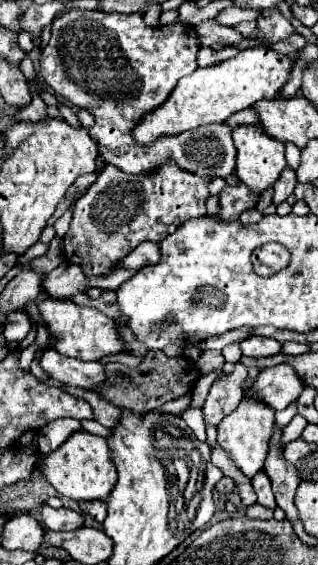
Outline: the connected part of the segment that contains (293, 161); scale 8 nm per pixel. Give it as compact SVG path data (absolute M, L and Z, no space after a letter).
M286 142L286 160L288 160L288 166L290 168L298 168L300 164L300 148L294 144L294 142Z

